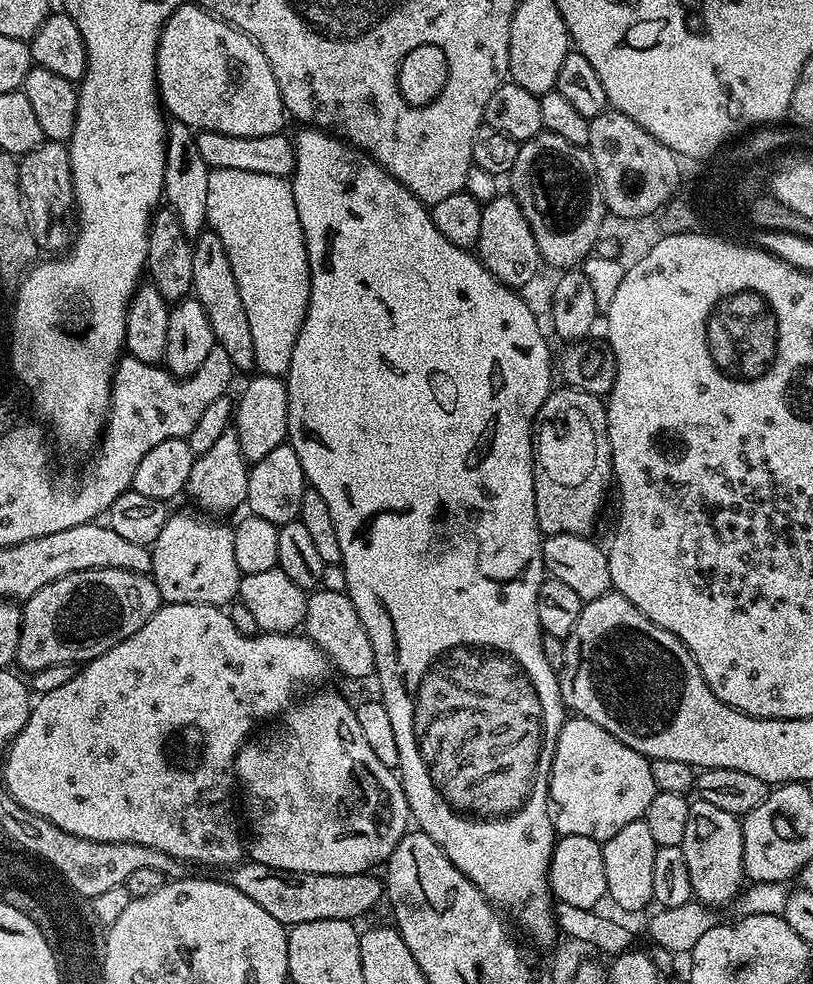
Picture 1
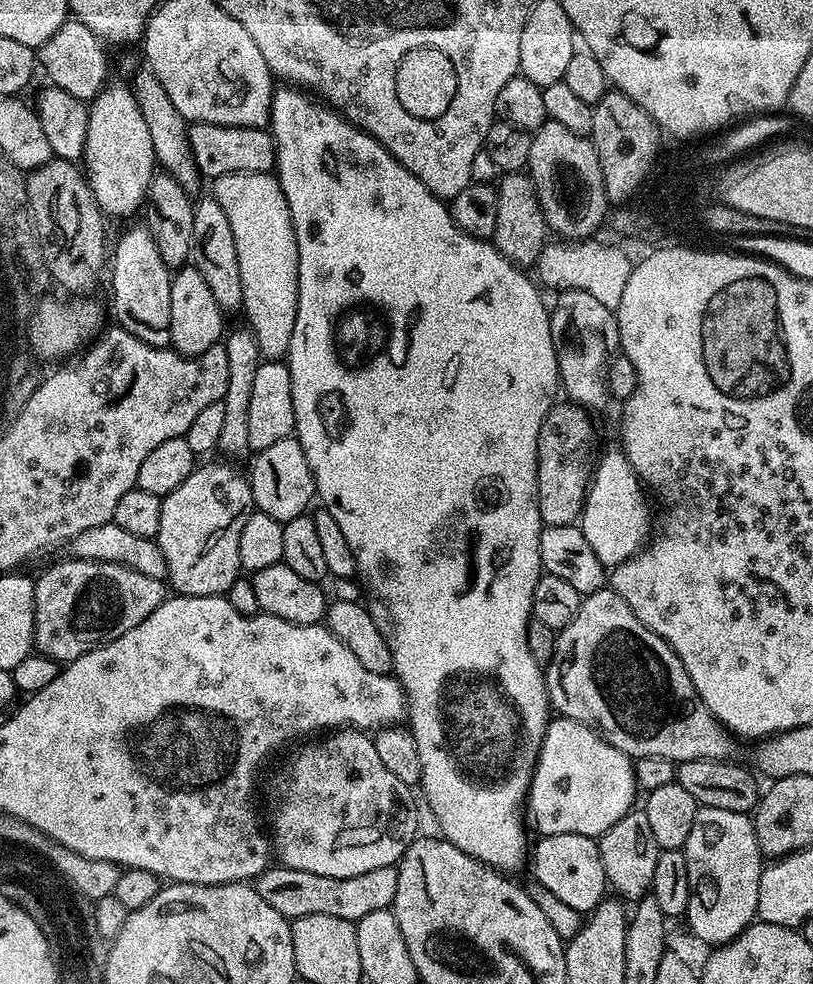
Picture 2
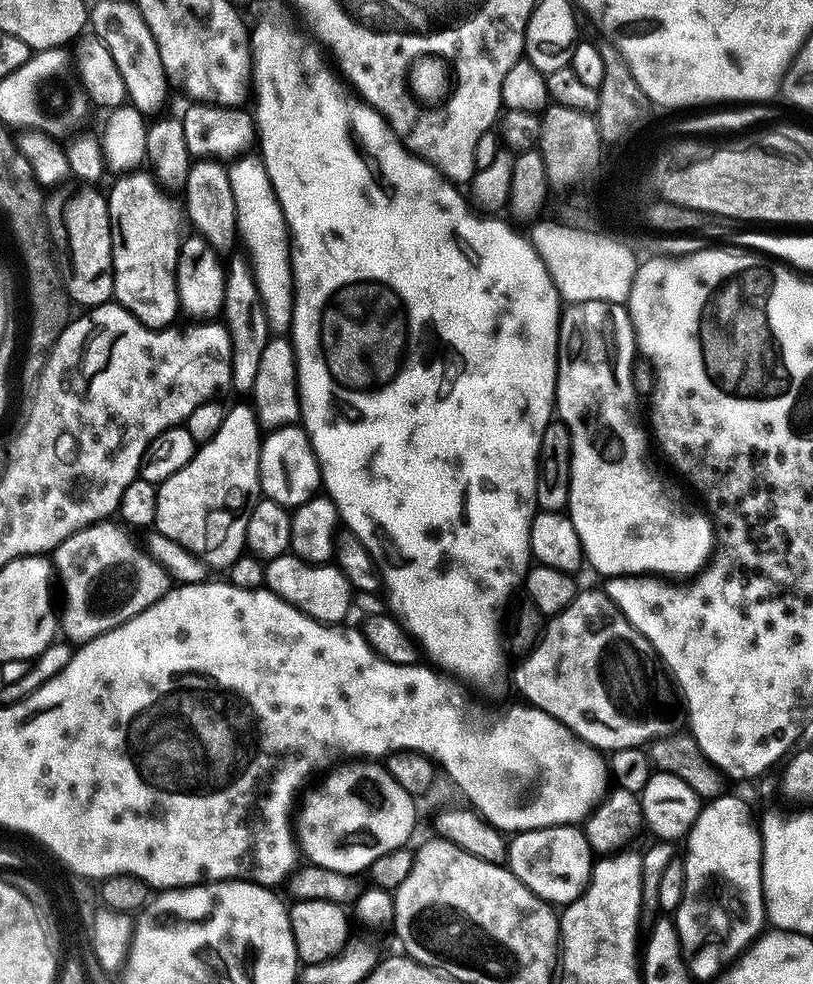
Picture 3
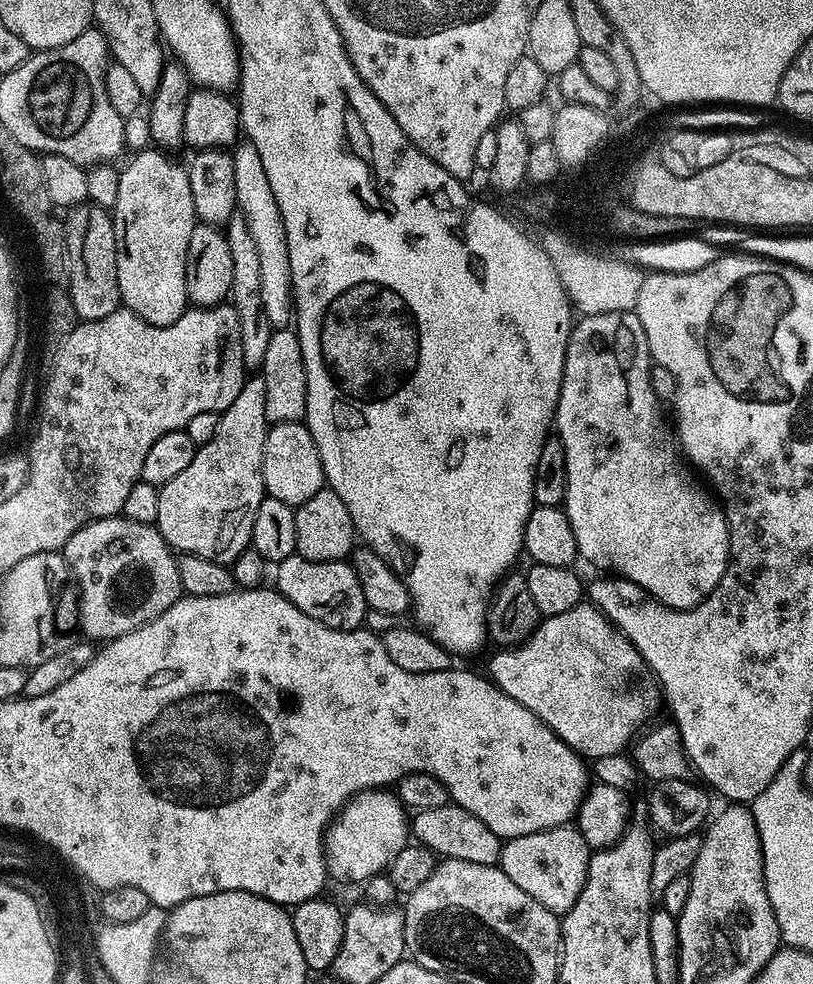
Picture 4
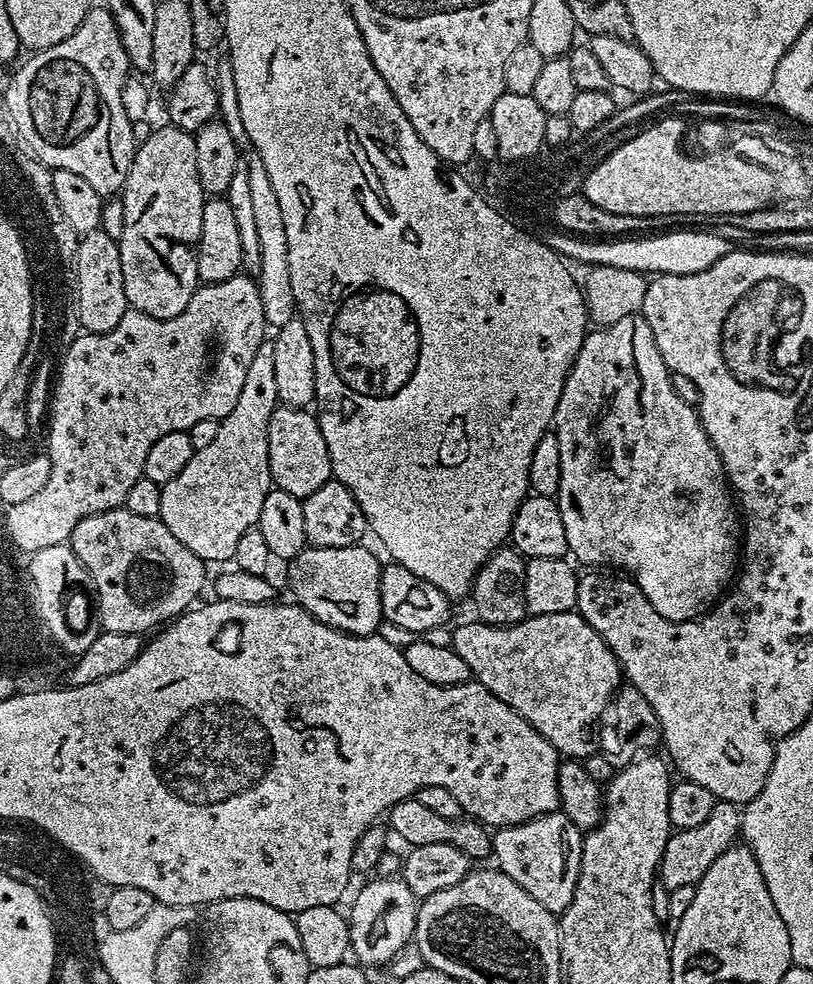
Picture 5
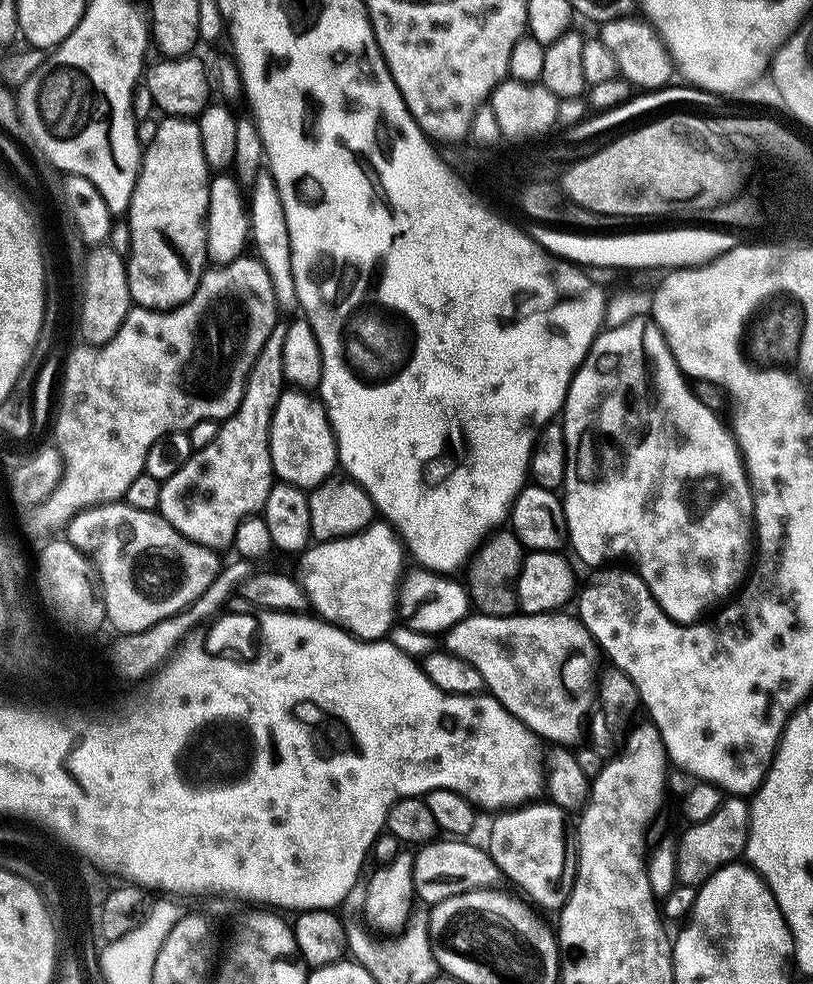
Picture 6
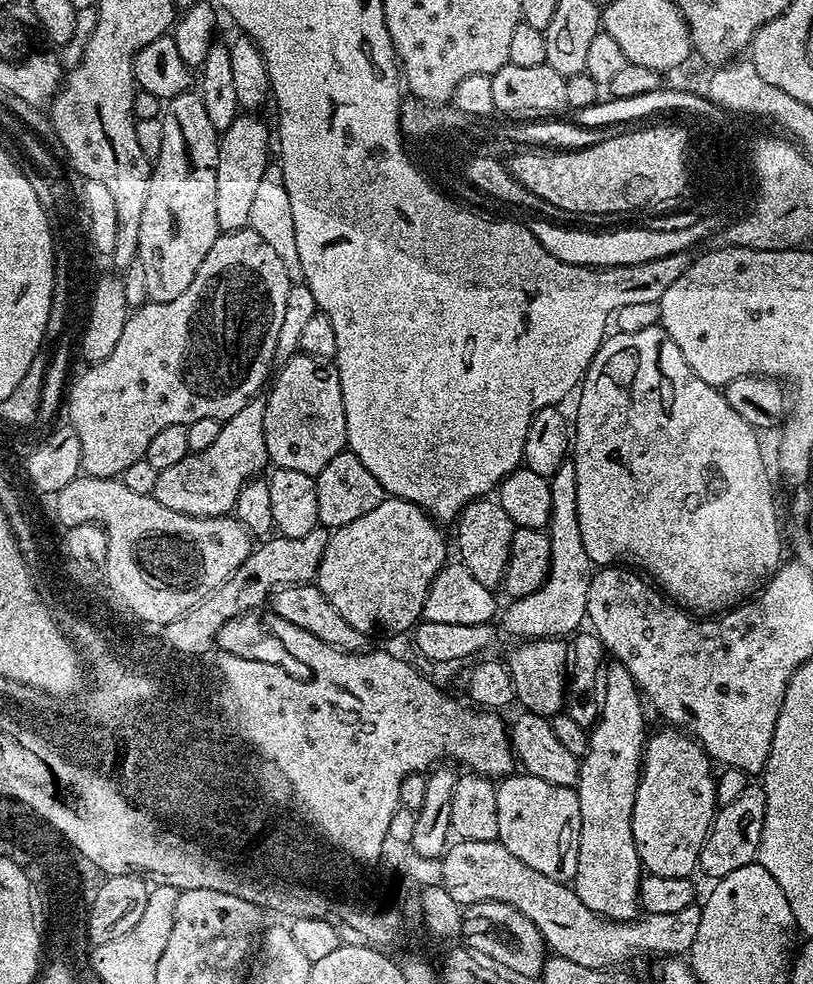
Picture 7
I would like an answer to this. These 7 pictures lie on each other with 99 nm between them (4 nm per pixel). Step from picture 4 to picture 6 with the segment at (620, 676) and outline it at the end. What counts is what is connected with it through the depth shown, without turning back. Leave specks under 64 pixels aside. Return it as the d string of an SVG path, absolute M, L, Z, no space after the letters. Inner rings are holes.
M539 612L533 616L527 614L513 614L511 616L482 616L479 614L469 614L465 620L460 620L453 628L448 629L443 633L442 644L443 651L446 651L451 656L456 656L460 660L470 662L470 666L474 666L478 670L478 674L482 674L485 687L490 691L492 697L501 704L504 709L510 714L514 714L514 718L518 718L524 723L529 730L532 731L541 741L552 740L556 746L572 746L577 743L576 739L581 739L582 725L585 723L586 717L590 711L590 703L588 699L593 699L594 685L597 683L598 675L596 676L596 656L598 657L598 649L596 641L593 640L590 633L586 631L584 625L579 619L558 618L559 615L549 614L547 612Z

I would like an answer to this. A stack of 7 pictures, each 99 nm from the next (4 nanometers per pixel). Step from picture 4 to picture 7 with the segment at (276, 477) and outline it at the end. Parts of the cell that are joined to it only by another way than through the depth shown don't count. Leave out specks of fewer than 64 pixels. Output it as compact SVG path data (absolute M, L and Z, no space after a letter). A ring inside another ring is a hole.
M297 354L279 365L280 373L271 381L266 392L264 405L266 406L266 450L269 461L277 469L285 472L301 472L306 476L315 478L330 462L330 458L337 456L346 448L346 418L342 406L342 392L340 379L327 367L321 366L308 356Z

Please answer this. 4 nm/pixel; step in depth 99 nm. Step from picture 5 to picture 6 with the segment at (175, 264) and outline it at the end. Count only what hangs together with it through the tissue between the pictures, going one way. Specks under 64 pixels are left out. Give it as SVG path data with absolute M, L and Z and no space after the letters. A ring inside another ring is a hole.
M164 116L157 123L154 138L146 146L140 162L140 176L136 179L132 202L126 213L128 220L128 240L132 243L132 253L127 253L126 263L128 265L128 285L132 295L133 305L150 308L154 312L166 312L169 308L177 308L184 304L198 290L198 282L203 278L206 265L209 263L208 247L206 246L206 222L208 221L208 186L210 183L210 169L206 162L206 154L202 152L202 134L200 133L199 123L195 119L183 116Z

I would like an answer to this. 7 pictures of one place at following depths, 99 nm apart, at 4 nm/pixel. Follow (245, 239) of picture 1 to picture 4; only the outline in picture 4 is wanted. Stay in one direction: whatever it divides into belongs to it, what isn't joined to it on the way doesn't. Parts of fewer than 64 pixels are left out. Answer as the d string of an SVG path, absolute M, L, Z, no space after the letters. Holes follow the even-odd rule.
M250 142L237 143L232 152L232 161L236 207L246 218L246 226L250 226L250 234L258 246L258 267L262 269L262 306L273 329L286 328L294 320L294 297L284 219L278 210L274 190L270 190L270 178L266 178L266 170L262 170L262 158L258 158L255 146Z

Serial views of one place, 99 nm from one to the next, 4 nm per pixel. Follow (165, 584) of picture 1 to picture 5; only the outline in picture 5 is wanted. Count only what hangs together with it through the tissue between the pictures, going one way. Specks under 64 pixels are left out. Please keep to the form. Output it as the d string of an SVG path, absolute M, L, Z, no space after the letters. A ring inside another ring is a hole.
M266 342L258 346L258 354L246 369L246 382L242 382L242 394L238 394L238 402L230 414L226 414L218 426L218 435L210 446L195 449L182 469L182 474L162 486L162 510L159 519L186 546L186 550L194 550L199 560L232 560L234 550L238 550L238 542L246 530L257 527L264 515L264 503L274 485L270 474L270 454L268 453L268 431L270 418L280 404L278 389L274 375L274 346Z

